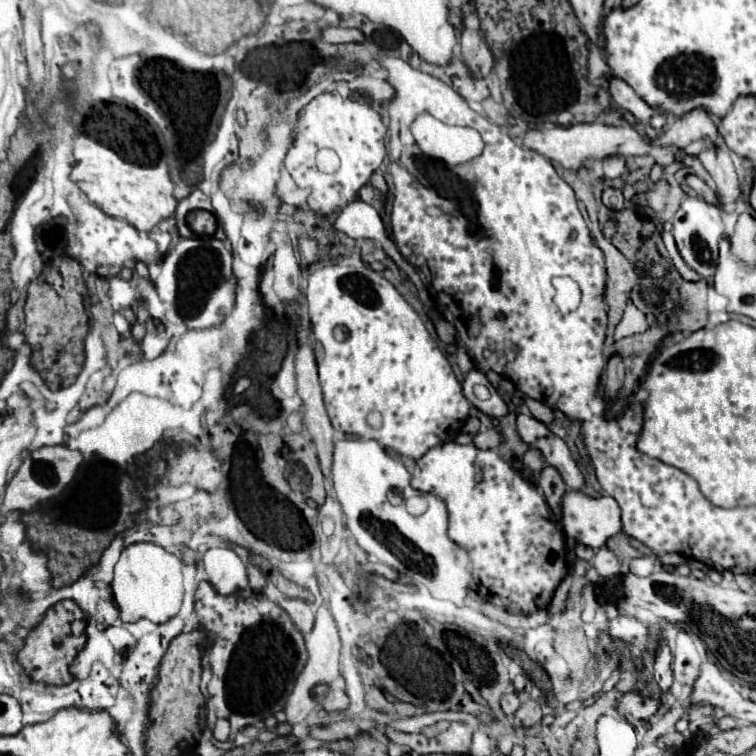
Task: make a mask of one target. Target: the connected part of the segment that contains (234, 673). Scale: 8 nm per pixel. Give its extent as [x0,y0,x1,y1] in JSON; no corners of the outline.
[194,582,308,736]

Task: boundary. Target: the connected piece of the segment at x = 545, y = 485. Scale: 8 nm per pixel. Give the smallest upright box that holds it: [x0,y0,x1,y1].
[540,466,566,518]

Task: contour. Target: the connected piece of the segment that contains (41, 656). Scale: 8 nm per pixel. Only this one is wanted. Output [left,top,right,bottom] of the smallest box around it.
[18,600,88,684]

